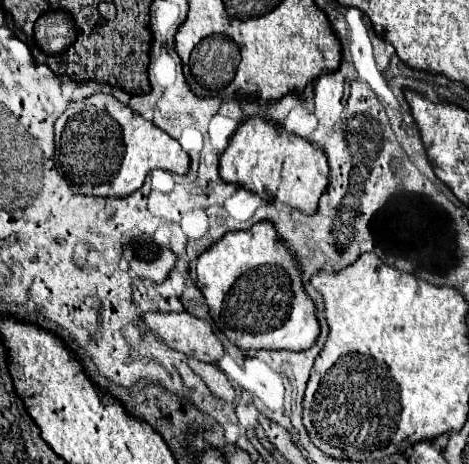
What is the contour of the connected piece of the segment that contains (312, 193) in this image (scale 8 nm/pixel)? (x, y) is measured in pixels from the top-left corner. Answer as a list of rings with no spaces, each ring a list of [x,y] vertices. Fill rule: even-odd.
[[[247,118],[241,122],[227,150],[219,160],[219,176],[227,184],[237,184],[261,200],[285,204],[303,214],[315,214],[317,202],[329,186],[329,164],[321,150],[311,142],[271,126],[263,118]]]

